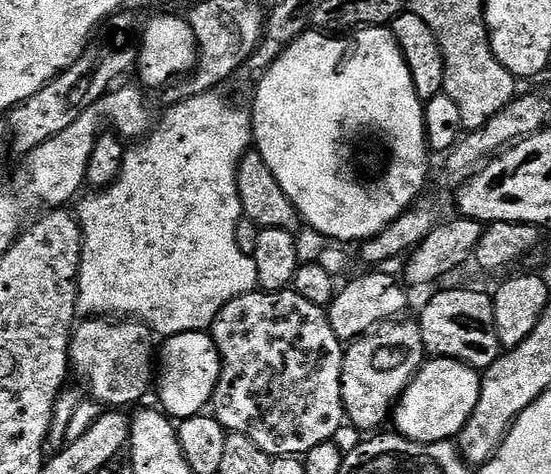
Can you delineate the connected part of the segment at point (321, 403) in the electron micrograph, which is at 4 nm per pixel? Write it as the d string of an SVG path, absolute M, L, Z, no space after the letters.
M293 290L265 294L252 291L247 296L241 296L232 302L228 302L224 306L224 310L220 310L220 314L212 325L212 335L215 346L218 347L219 354L222 357L224 373L224 378L218 381L218 387L214 391L212 412L213 415L217 416L227 433L239 432L248 438L252 438L252 442L256 442L256 446L260 446L260 450L264 450L272 458L276 456L302 458L305 457L308 450L312 450L312 446L320 446L324 442L334 440L337 437L337 432L341 430L342 424L344 425L346 420L346 407L342 405L342 354L344 344L343 341L336 338L336 334L332 334L330 317L326 308L308 302L308 298L300 298L300 294Z

